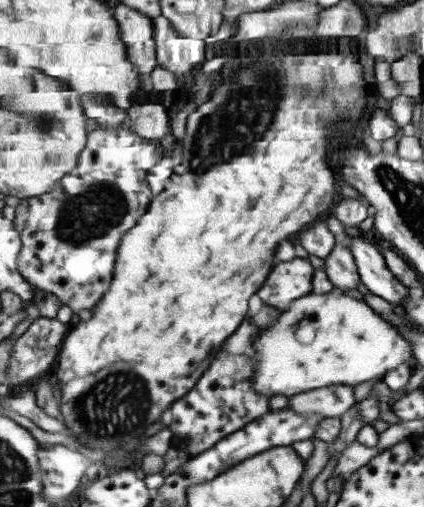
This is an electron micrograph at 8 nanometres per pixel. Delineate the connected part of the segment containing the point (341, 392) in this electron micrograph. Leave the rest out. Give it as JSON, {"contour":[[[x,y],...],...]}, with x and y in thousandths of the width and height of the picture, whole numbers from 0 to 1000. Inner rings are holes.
{"contour":[[[795,757],[693,777],[682,783],[677,805],[712,817],[750,815],[771,822],[804,822],[840,793],[835,761]]]}

